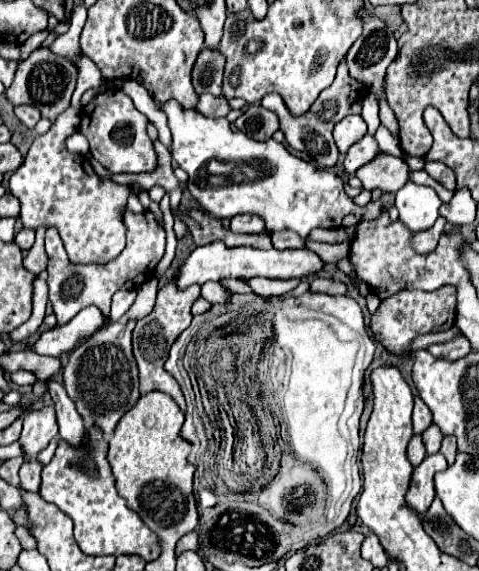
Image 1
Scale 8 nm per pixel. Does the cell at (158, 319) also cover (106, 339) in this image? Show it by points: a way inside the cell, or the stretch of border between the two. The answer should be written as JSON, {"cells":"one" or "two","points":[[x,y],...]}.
{"cells":"two","points":[[140,395],[138,366],[132,351],[132,333],[137,322],[153,311],[158,290]]}

